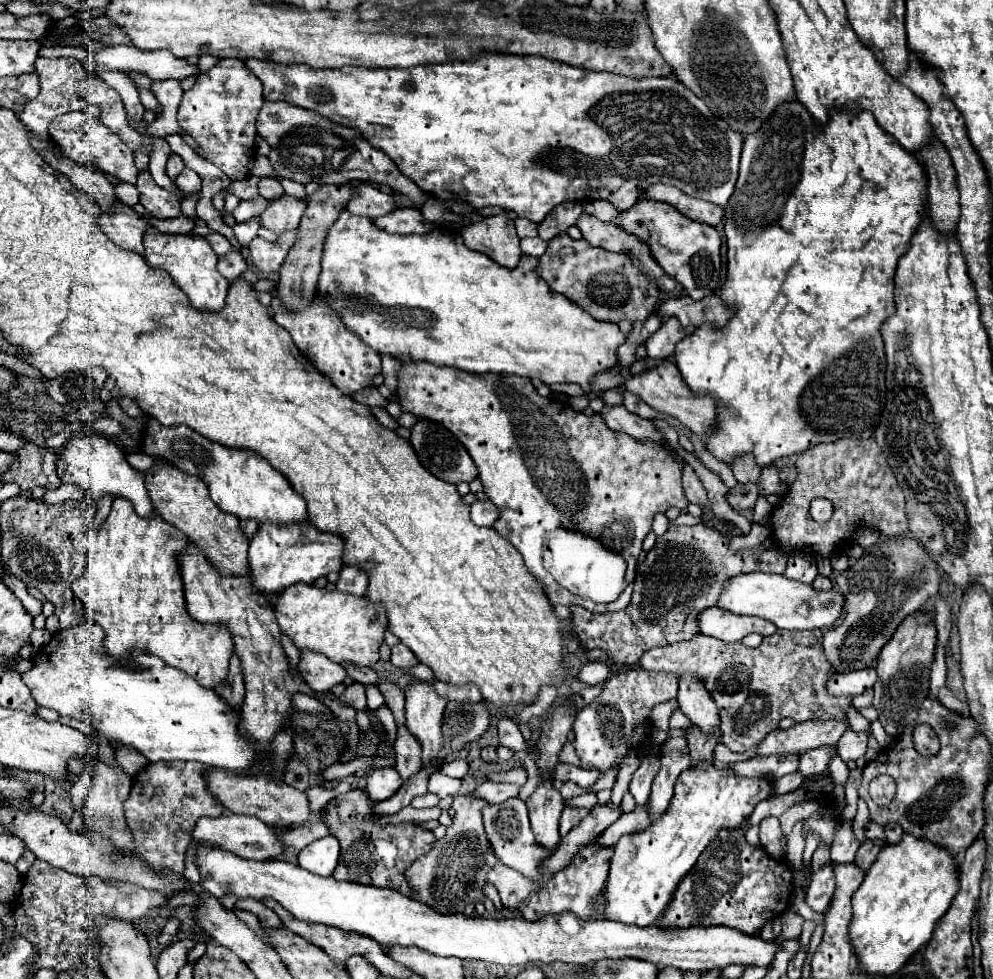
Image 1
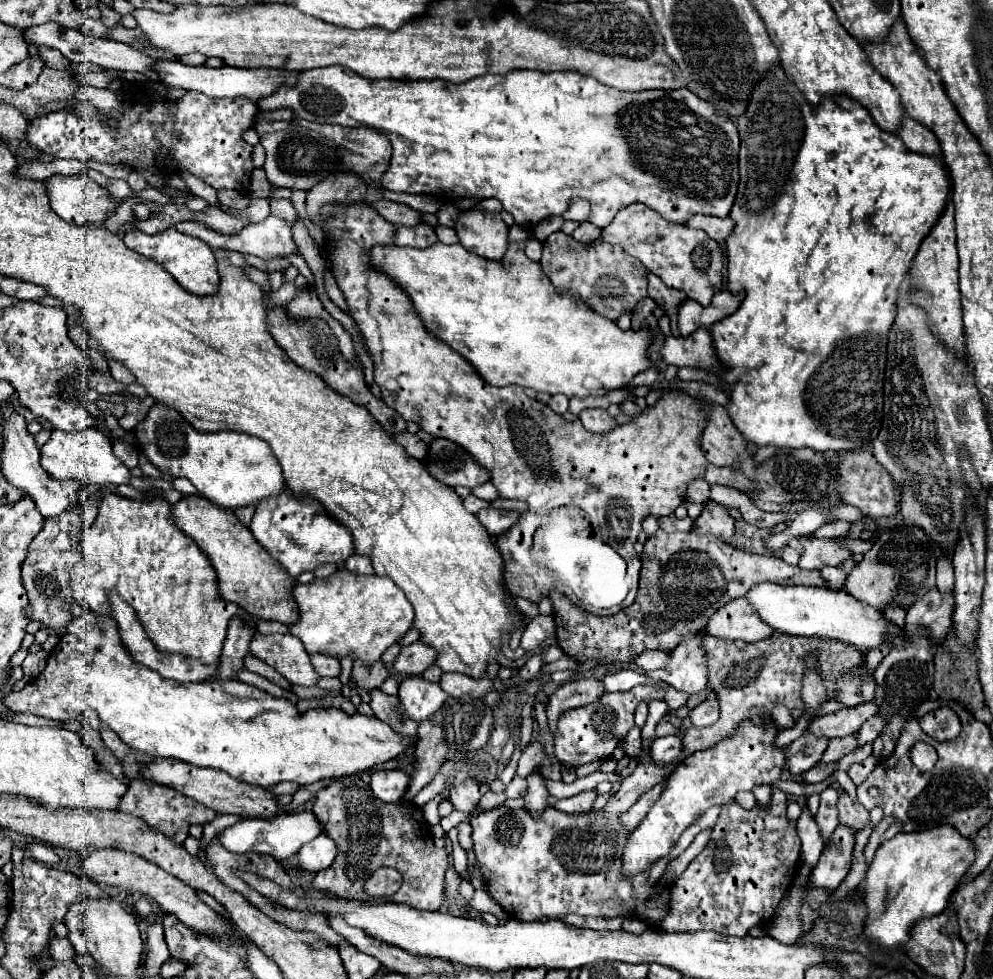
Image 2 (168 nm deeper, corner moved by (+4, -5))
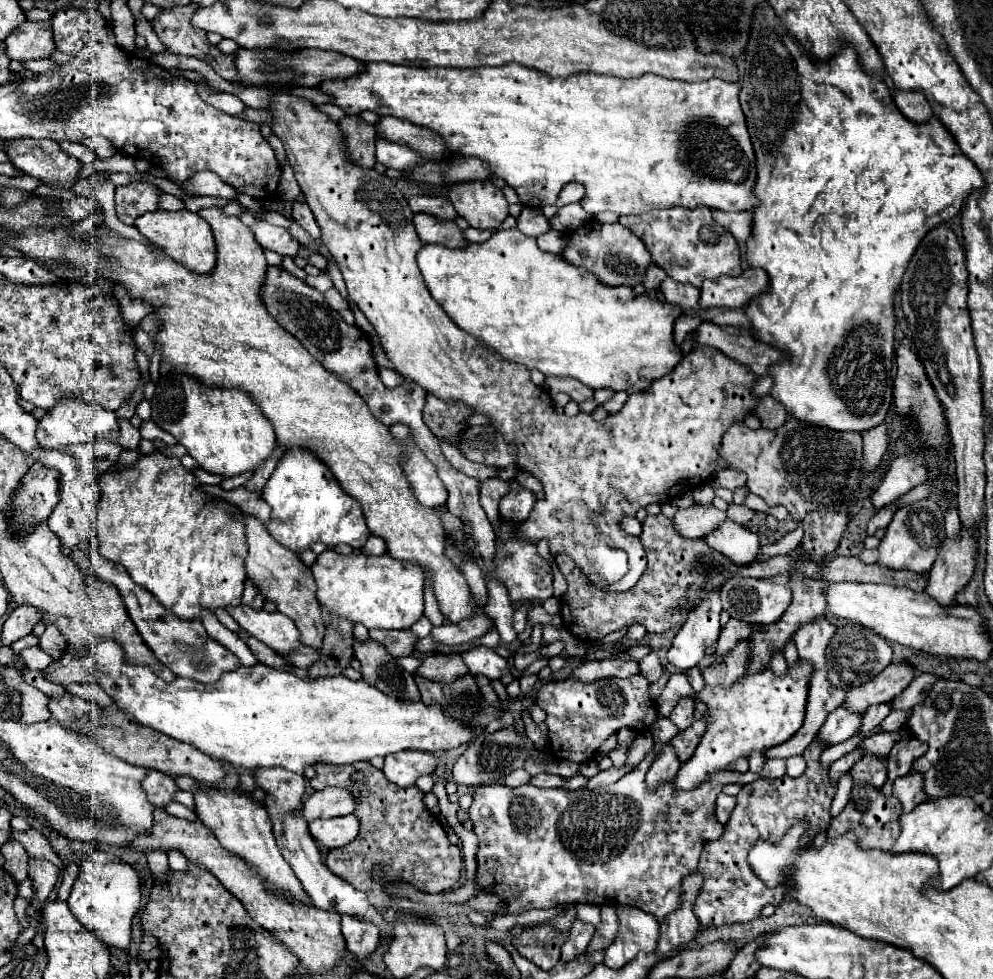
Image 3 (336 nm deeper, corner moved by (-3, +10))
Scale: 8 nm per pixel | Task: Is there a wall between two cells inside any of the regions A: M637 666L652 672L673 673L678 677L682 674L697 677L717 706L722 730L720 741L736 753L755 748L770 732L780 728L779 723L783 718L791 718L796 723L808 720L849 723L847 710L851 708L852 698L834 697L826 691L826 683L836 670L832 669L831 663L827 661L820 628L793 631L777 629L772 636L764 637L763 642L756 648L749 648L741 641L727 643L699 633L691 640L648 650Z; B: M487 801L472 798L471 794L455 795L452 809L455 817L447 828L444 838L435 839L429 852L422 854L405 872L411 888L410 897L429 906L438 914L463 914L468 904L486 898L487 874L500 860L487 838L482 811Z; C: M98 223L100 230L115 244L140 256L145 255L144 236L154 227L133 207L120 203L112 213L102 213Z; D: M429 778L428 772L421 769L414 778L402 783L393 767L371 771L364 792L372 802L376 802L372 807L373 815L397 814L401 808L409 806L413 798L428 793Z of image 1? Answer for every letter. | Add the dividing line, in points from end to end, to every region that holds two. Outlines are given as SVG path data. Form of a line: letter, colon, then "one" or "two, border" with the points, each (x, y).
A: one
B: one
C: one
D: two, border (402, 783), (389, 797), (376, 803)

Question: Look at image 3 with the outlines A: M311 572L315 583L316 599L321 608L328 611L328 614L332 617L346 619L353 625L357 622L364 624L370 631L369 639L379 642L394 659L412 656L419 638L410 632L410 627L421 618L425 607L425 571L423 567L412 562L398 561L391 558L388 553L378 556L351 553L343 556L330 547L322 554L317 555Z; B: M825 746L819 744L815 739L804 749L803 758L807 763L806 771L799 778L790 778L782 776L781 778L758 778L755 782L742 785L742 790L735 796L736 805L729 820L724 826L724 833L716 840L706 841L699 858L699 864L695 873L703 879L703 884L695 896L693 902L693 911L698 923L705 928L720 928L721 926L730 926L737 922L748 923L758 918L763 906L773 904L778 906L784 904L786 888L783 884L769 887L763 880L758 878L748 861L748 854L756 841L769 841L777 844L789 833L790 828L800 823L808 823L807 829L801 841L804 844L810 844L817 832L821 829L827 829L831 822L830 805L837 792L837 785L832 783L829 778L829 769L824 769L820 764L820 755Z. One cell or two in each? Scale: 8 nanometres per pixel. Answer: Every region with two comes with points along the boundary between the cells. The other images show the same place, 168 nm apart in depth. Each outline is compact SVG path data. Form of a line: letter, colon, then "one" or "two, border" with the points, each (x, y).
A: two, border (409, 629), (386, 630), (371, 628), (369, 630)
B: one

